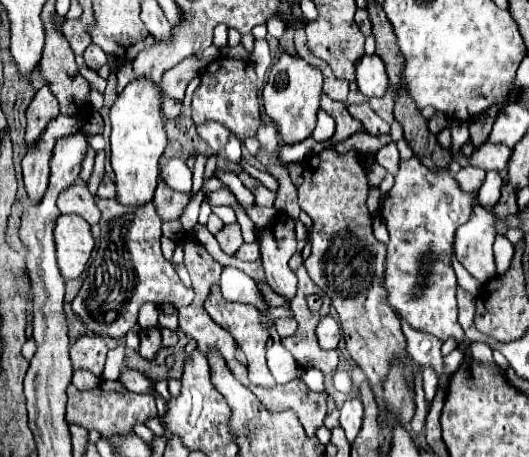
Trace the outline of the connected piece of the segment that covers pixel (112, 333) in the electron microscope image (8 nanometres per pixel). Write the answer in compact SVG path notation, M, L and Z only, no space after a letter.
M94 196L96 206L102 212L100 218L100 246L98 252L88 268L88 278L84 280L78 296L72 302L72 310L96 332L110 338L124 338L128 330L138 328L138 310L146 302L156 302L158 306L164 302L172 302L176 308L186 306L194 298L194 290L186 288L178 274L172 270L172 264L162 256L160 250L160 236L162 236L162 222L154 210L154 206L142 206L140 210L122 210L116 200L102 200Z

